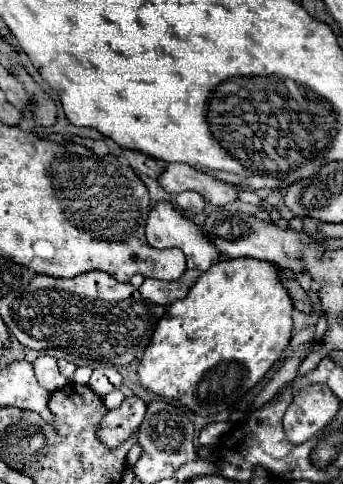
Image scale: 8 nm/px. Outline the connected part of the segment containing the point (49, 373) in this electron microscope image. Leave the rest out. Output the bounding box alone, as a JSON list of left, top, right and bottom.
[34,356,68,392]

